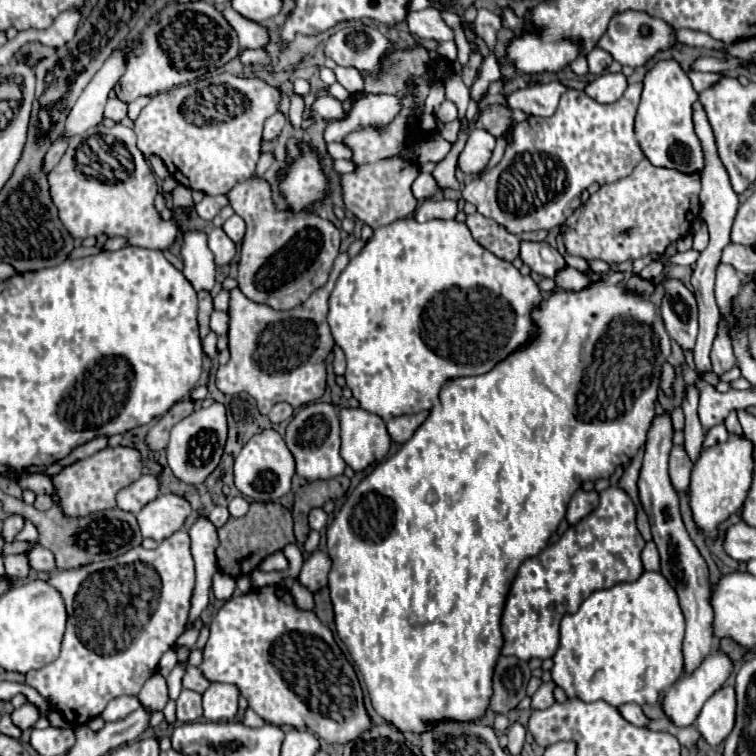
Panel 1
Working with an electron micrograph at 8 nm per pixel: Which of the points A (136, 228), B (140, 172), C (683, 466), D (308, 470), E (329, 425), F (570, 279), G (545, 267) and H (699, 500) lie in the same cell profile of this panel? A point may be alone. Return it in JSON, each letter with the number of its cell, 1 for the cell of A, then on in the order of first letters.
{"A":1,"B":1,"C":2,"D":3,"E":3,"F":4,"G":5,"H":6}

